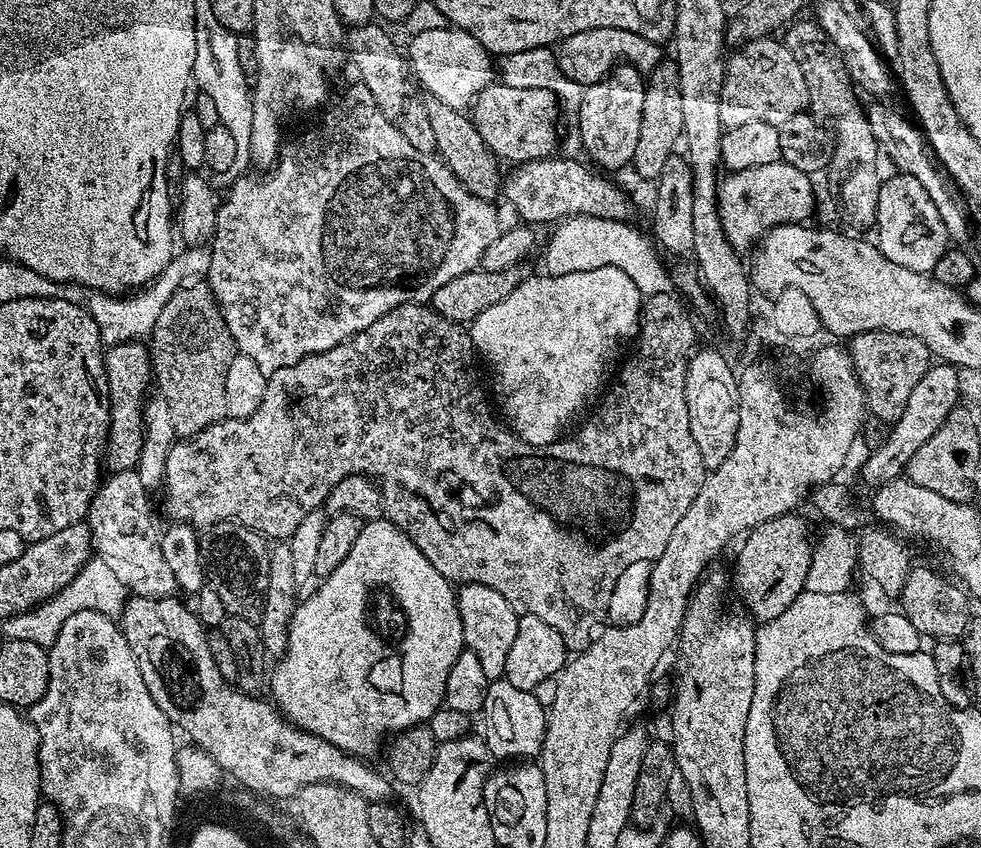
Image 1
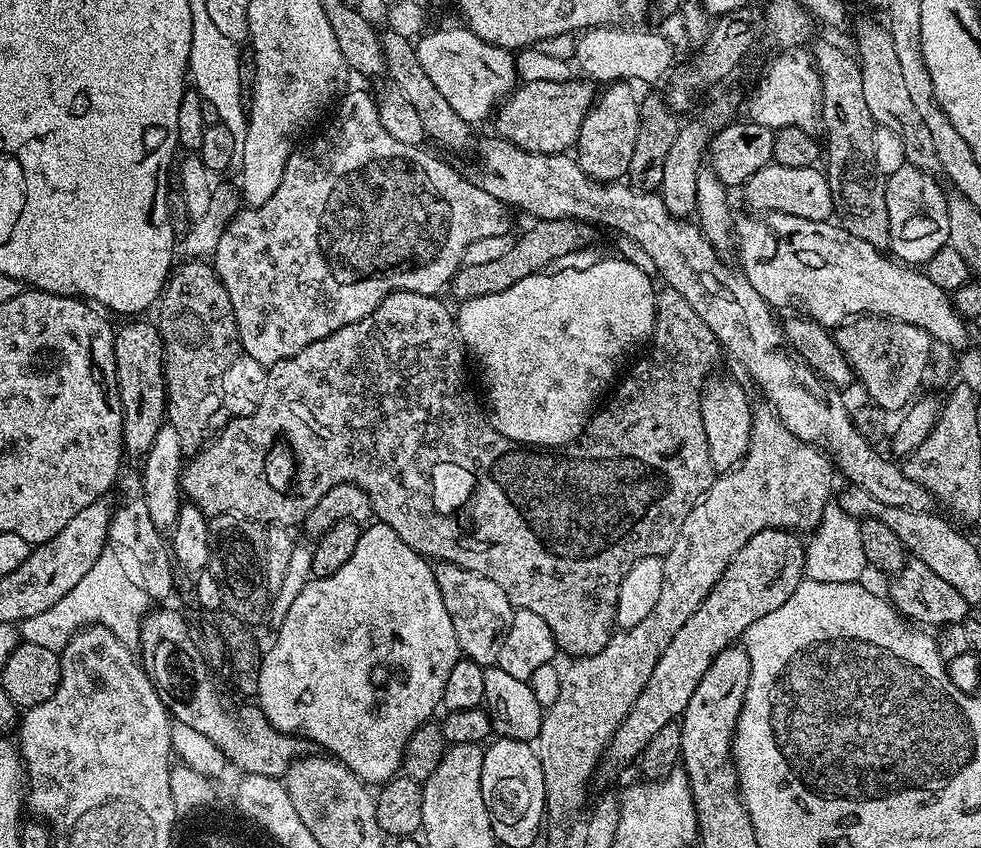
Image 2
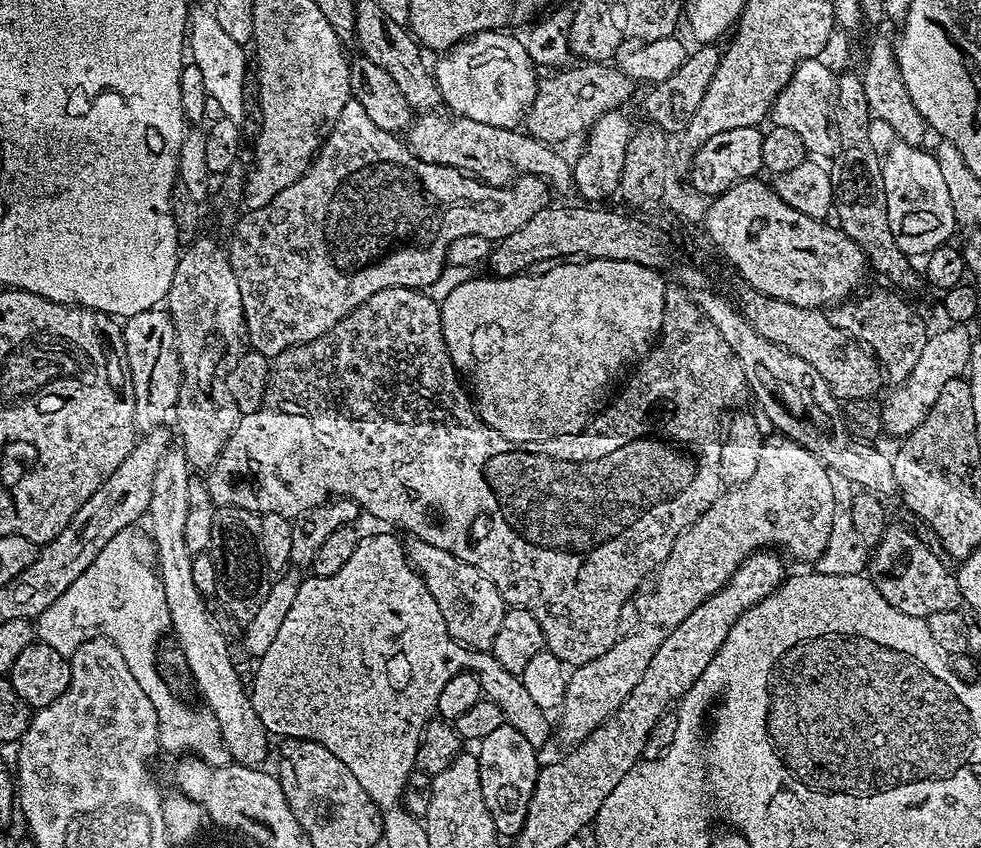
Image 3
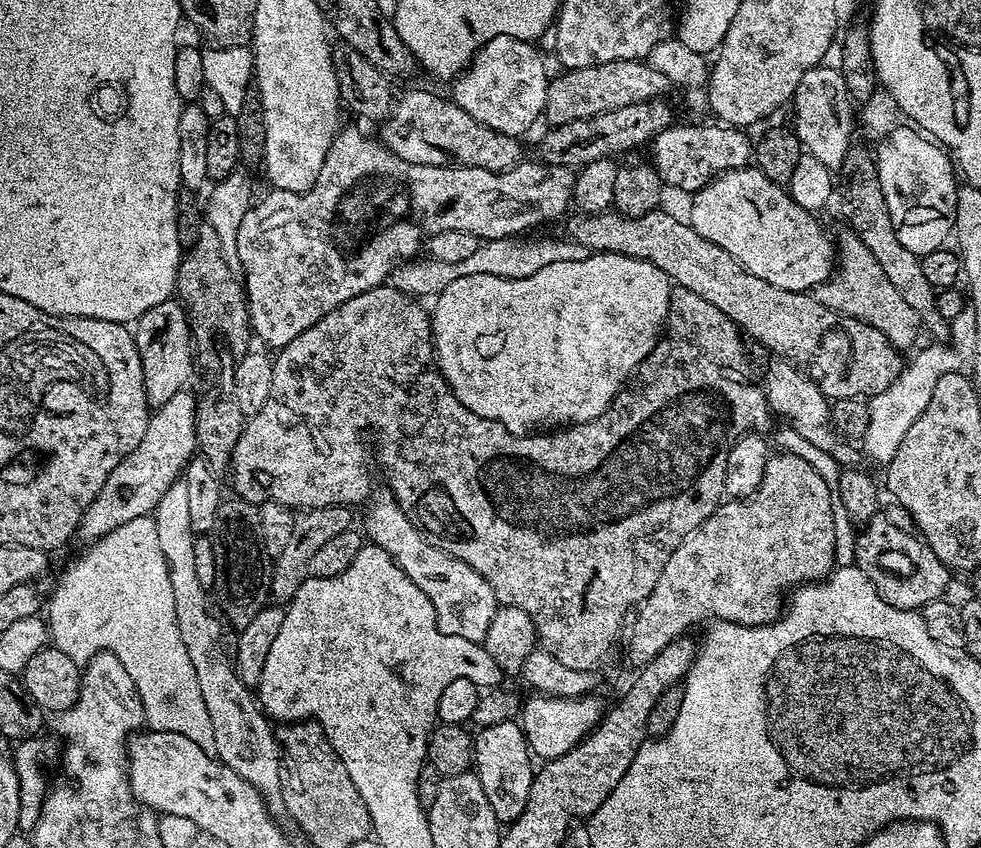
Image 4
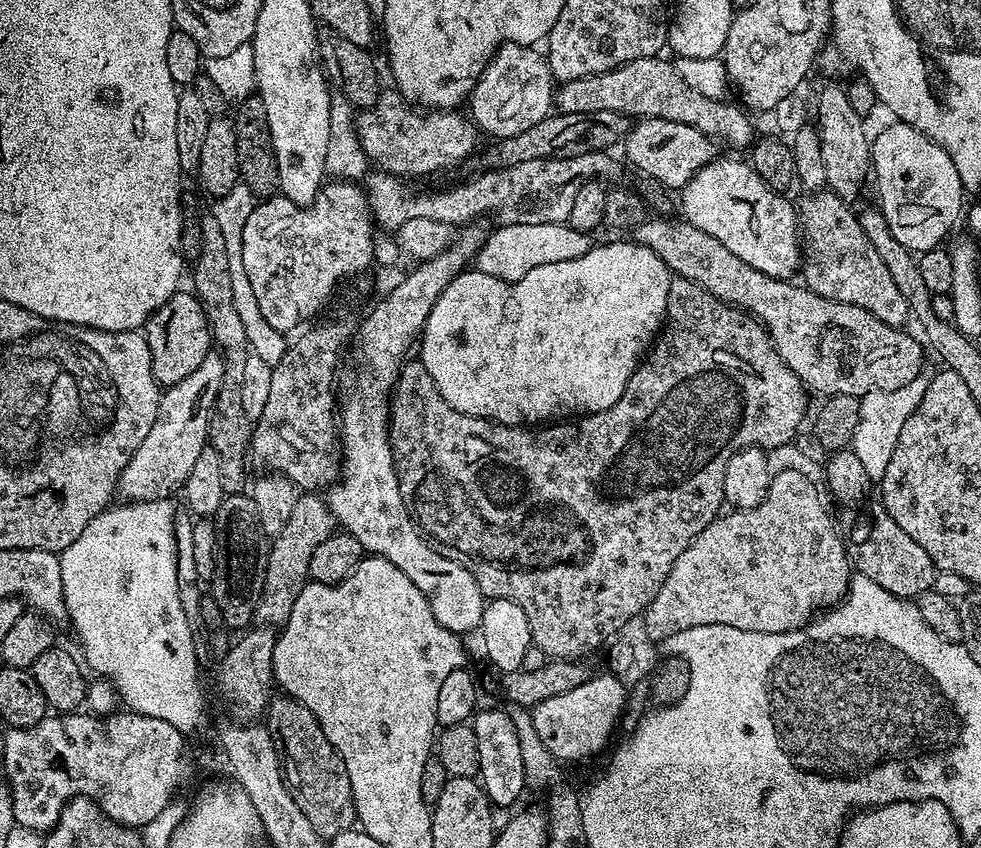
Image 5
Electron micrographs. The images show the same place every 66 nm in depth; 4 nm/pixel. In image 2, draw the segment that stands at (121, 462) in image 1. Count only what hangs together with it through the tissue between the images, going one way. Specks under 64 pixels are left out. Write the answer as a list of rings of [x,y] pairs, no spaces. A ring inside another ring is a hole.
[[[136,318],[133,324],[115,329],[114,358],[116,359],[115,387],[122,402],[122,426],[124,427],[124,451],[129,457],[147,456],[158,430],[166,422],[168,391],[164,388],[164,339],[155,323],[147,324],[144,318]]]

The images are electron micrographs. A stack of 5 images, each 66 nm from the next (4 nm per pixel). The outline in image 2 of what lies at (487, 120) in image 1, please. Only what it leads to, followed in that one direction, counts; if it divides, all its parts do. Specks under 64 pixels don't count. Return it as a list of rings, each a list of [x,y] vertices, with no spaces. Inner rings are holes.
[[[579,79],[530,80],[521,83],[495,113],[495,135],[522,150],[555,156],[567,153],[575,145],[582,122],[598,95],[597,89],[592,89],[595,87],[587,79]]]

